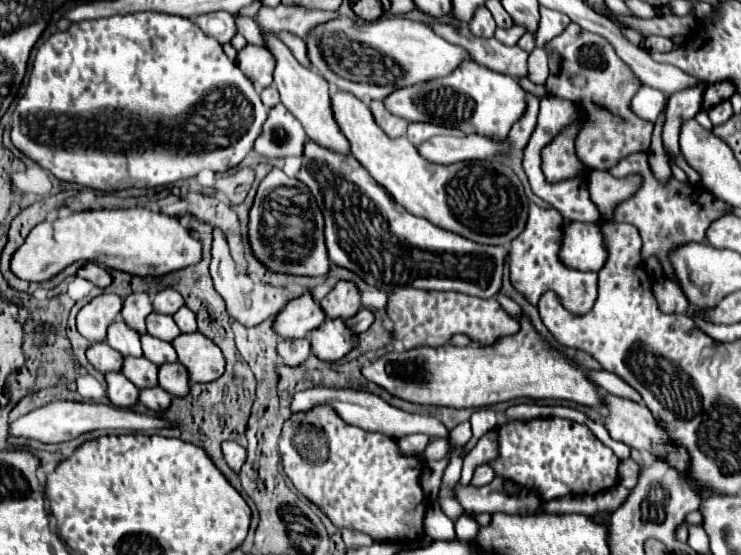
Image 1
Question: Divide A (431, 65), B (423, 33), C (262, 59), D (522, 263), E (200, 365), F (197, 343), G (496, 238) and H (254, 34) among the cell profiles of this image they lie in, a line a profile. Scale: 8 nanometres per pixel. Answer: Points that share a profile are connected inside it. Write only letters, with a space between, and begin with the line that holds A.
A B
C
D
E F
G
H

